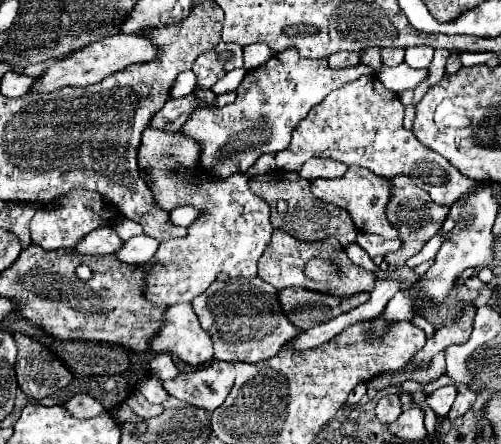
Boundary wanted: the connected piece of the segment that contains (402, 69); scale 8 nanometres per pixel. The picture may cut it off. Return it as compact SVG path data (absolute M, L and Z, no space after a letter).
M399 64L395 68L385 68L383 66L377 72L377 78L387 90L401 96L405 90L413 90L421 80L425 80L427 78L425 74L427 74L425 70L413 70L407 64Z

